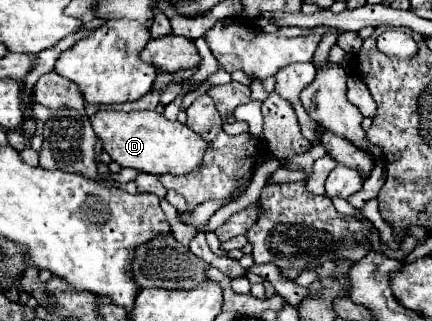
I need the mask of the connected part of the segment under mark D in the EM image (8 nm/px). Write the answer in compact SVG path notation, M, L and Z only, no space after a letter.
M100 108L90 116L90 124L96 132L96 138L102 142L102 148L110 158L122 168L134 168L148 174L188 174L200 166L206 142L180 122L170 122L162 114L150 112L118 112L110 108Z

